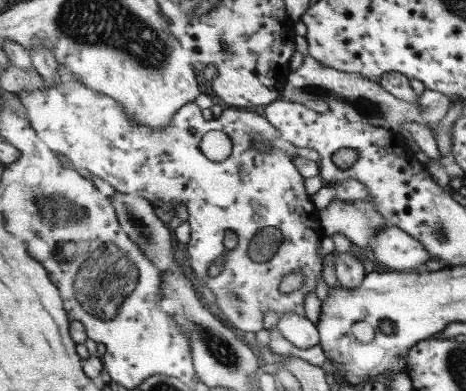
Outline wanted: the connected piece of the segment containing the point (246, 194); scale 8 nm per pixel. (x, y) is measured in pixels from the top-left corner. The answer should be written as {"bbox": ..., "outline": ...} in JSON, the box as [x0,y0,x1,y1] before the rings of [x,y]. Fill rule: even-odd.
{"bbox":[20,64,326,318],"outline":[[[60,64],[60,81],[63,79],[71,83],[71,87],[68,87],[68,83],[64,83],[64,91],[68,91],[68,95],[60,95],[56,89],[36,87],[33,90],[20,92],[24,105],[34,117],[34,127],[42,133],[40,137],[42,141],[48,143],[50,149],[70,157],[76,167],[90,169],[100,179],[112,183],[118,191],[144,197],[153,207],[158,204],[172,204],[172,206],[176,206],[176,203],[185,204],[189,213],[188,221],[191,223],[191,240],[187,243],[185,257],[188,259],[191,271],[202,279],[214,296],[226,290],[258,307],[264,313],[273,310],[281,318],[288,312],[298,312],[307,317],[304,302],[307,293],[316,291],[316,279],[322,273],[323,257],[318,257],[318,243],[326,233],[320,219],[321,210],[306,193],[305,177],[300,175],[294,160],[304,157],[319,162],[322,159],[320,151],[296,147],[292,142],[284,141],[280,131],[266,117],[256,112],[238,111],[236,107],[226,107],[217,118],[206,120],[202,117],[202,108],[196,102],[182,105],[174,113],[171,126],[166,131],[154,131],[152,127],[140,127],[120,102],[82,85],[72,70]],[[36,119],[42,121],[40,127]],[[210,131],[222,131],[232,139],[233,153],[230,158],[222,162],[212,162],[204,154],[202,149],[204,135],[208,135]],[[254,140],[270,142],[272,146],[270,153],[264,153],[264,150],[257,151]],[[228,229],[238,236],[238,245],[232,250],[226,249],[224,245],[224,237],[226,237],[224,231]],[[218,259],[224,260],[224,269],[216,277],[212,277],[210,265],[214,265]],[[296,271],[302,272],[307,277],[307,283],[298,291],[282,293],[281,285],[284,277]]]}

